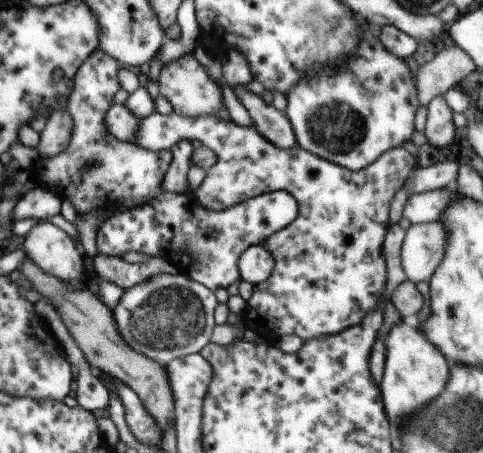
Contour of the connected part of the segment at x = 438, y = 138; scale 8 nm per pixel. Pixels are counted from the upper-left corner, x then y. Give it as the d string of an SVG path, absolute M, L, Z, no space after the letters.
M436 96L427 104L428 116L424 135L434 148L443 149L452 145L455 137L453 112L443 96Z

